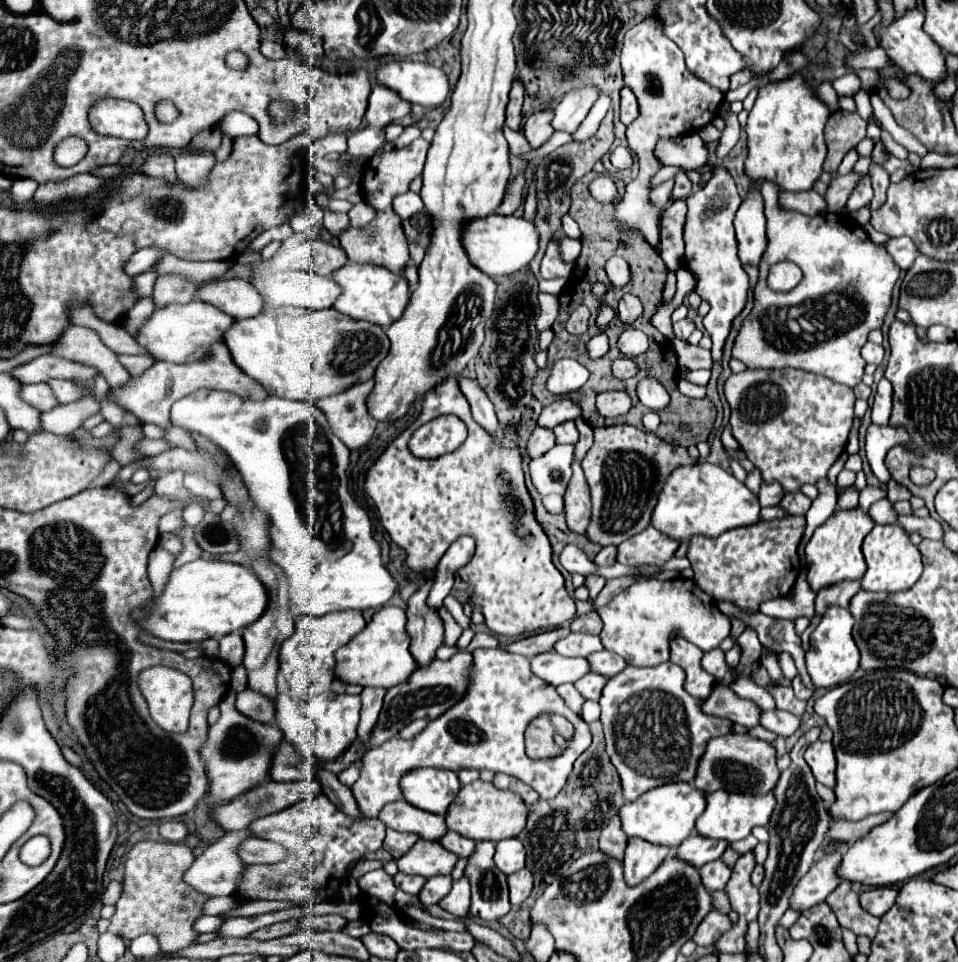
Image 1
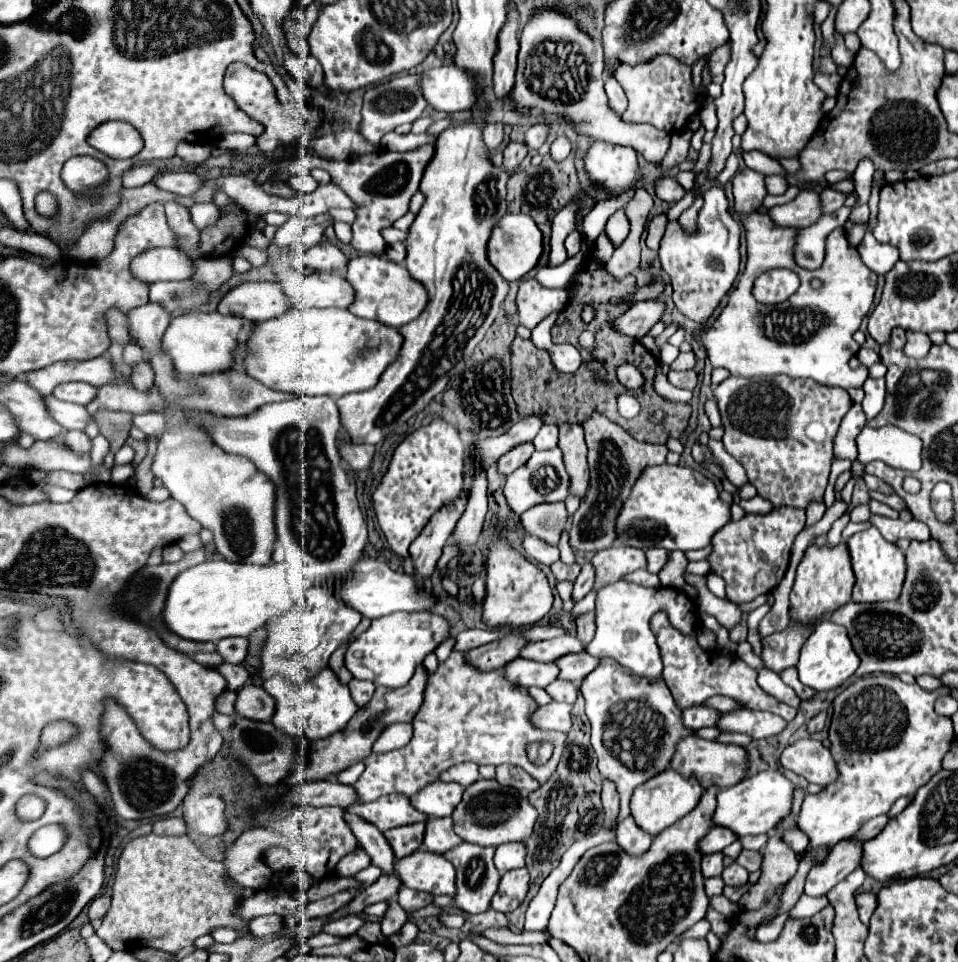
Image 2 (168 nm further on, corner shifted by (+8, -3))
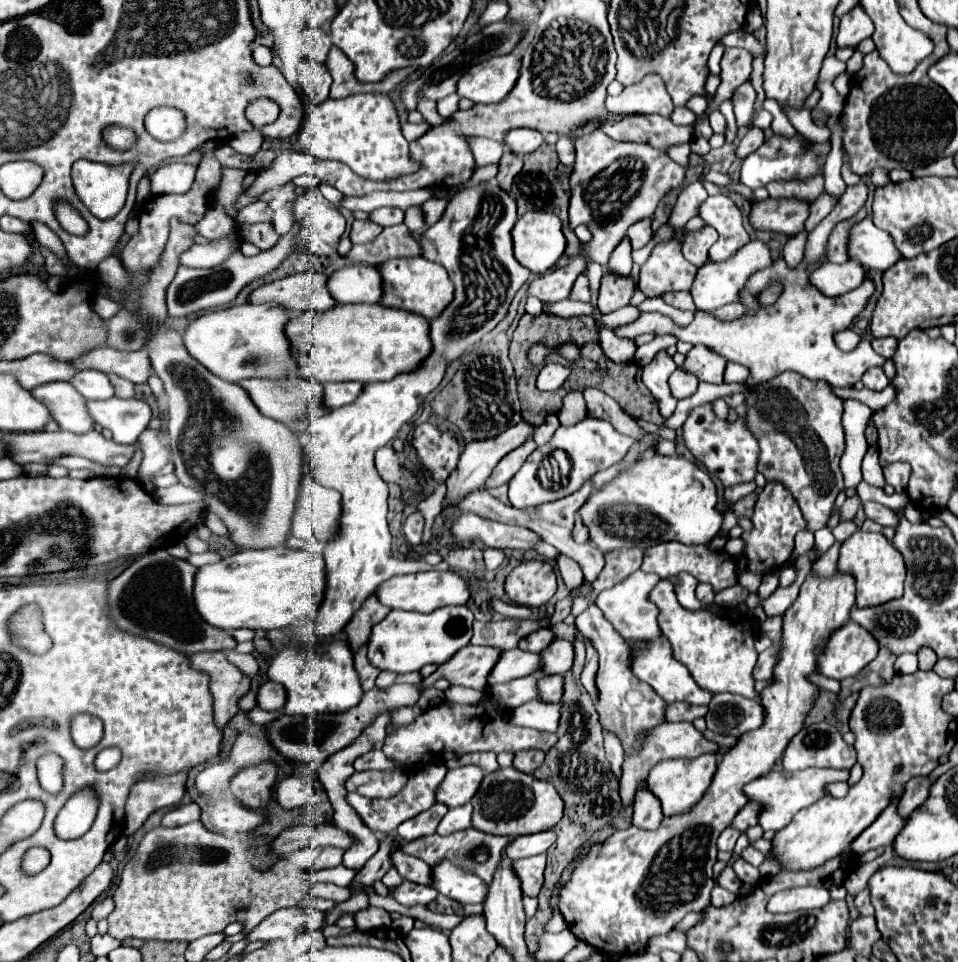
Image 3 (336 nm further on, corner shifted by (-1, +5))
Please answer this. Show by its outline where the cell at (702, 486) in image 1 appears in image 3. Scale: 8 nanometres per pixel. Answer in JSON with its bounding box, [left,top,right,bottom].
[577,454,723,554]

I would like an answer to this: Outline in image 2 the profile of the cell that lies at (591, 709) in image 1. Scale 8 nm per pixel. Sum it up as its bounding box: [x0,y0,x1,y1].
[532,702,572,732]

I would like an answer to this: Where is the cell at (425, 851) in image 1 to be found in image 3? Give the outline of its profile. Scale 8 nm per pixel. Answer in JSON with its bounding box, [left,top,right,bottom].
[433,860,487,904]

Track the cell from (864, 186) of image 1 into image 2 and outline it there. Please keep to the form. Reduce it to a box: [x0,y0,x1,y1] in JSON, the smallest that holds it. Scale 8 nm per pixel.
[820,188,850,214]

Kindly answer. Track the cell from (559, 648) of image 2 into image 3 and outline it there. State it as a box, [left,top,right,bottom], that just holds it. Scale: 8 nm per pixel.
[519,628,553,652]

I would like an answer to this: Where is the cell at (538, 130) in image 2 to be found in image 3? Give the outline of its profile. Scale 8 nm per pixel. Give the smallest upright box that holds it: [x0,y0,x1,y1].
[503,128,543,156]

